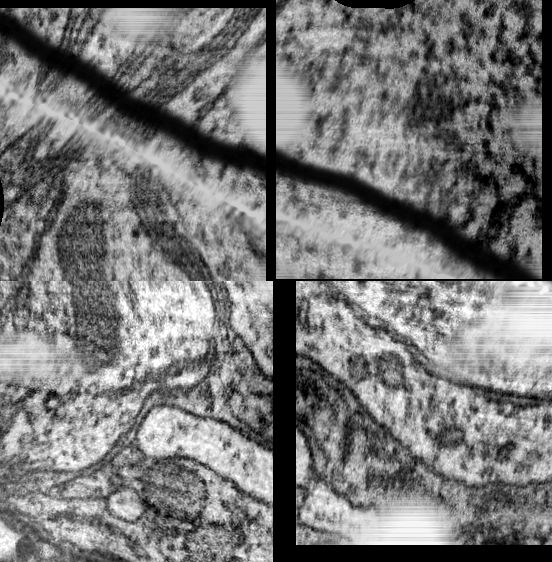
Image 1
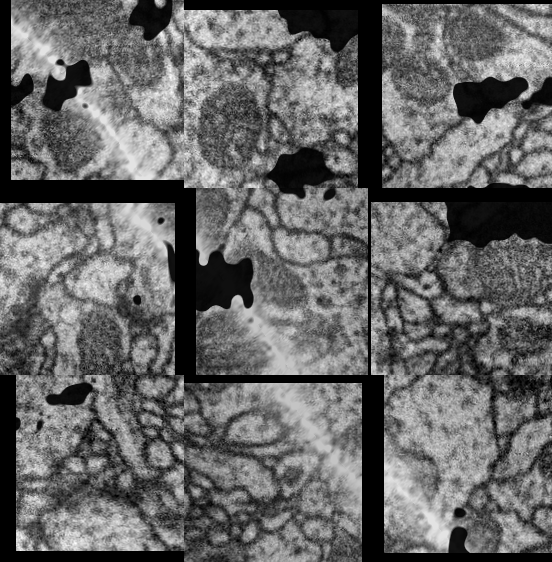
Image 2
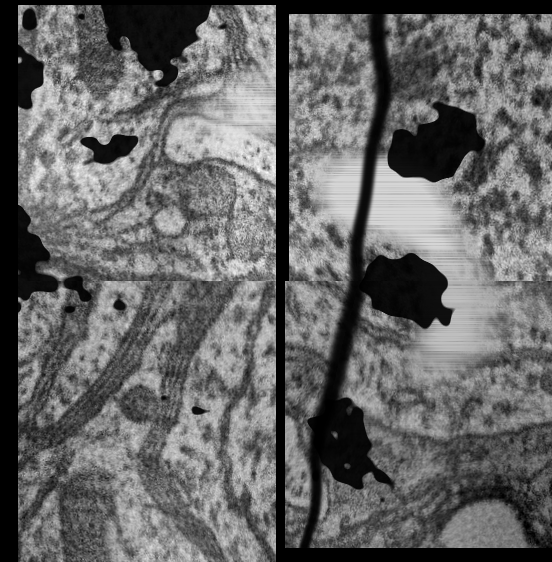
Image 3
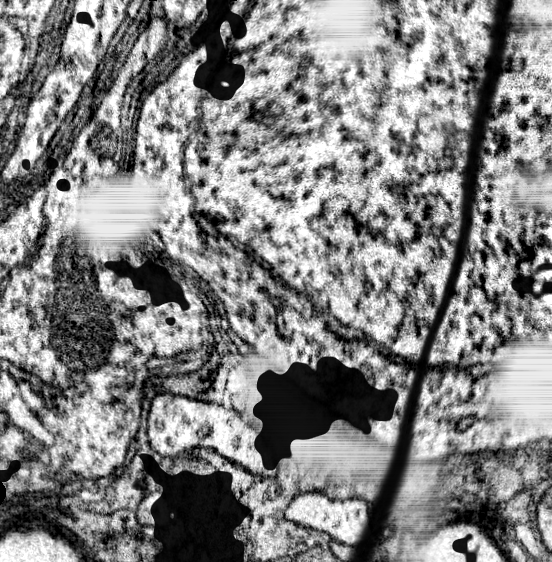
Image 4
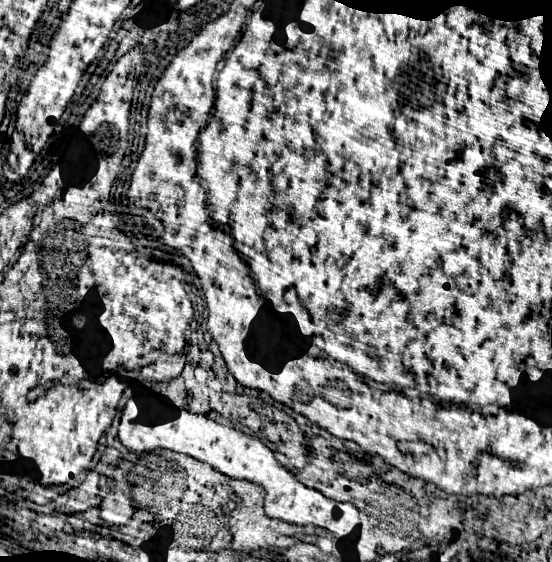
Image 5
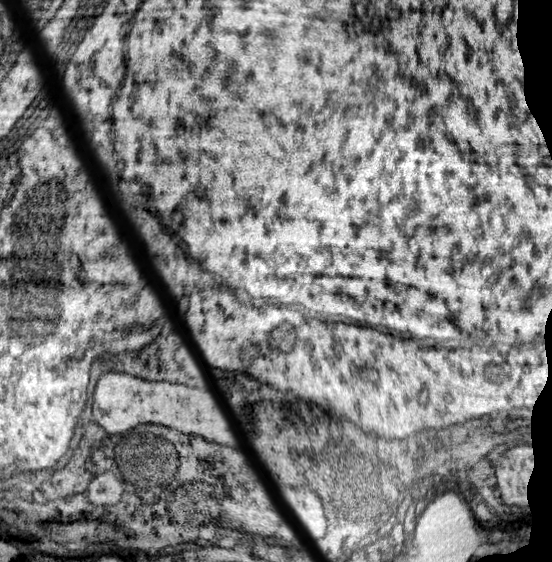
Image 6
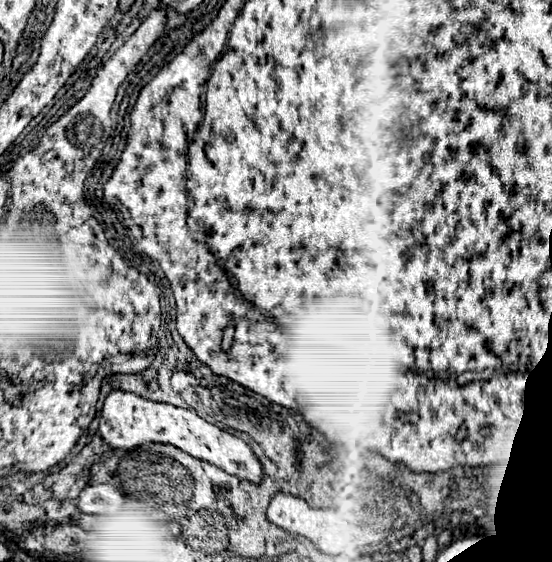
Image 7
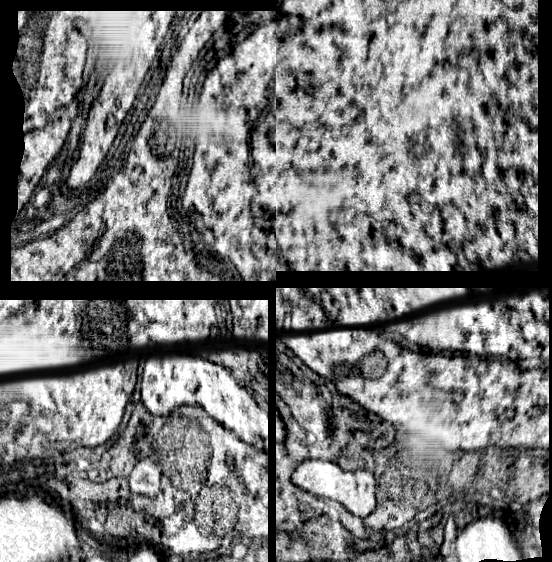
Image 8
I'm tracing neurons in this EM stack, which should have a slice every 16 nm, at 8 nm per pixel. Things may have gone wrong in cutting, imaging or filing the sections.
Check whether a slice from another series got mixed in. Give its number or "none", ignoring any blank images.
2

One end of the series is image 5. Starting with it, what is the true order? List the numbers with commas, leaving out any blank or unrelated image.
5, 3, 1, 6, 7, 8, 4

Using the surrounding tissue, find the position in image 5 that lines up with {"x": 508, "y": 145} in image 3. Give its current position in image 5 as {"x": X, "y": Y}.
{"x": 510, "y": 164}

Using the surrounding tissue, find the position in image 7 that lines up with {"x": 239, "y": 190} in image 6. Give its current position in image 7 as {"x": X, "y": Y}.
{"x": 295, "y": 239}

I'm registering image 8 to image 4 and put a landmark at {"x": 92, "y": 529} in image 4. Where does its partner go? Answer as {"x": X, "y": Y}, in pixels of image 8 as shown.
{"x": 86, "y": 498}

